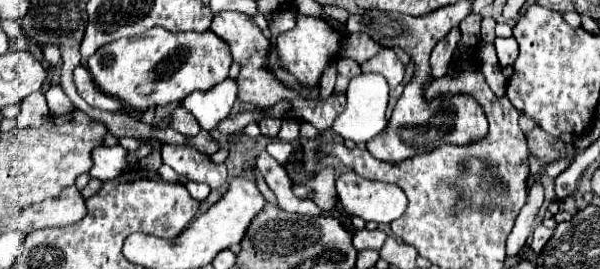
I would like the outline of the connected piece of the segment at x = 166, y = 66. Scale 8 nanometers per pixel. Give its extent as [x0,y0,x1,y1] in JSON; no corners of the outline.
[87,27,233,113]

